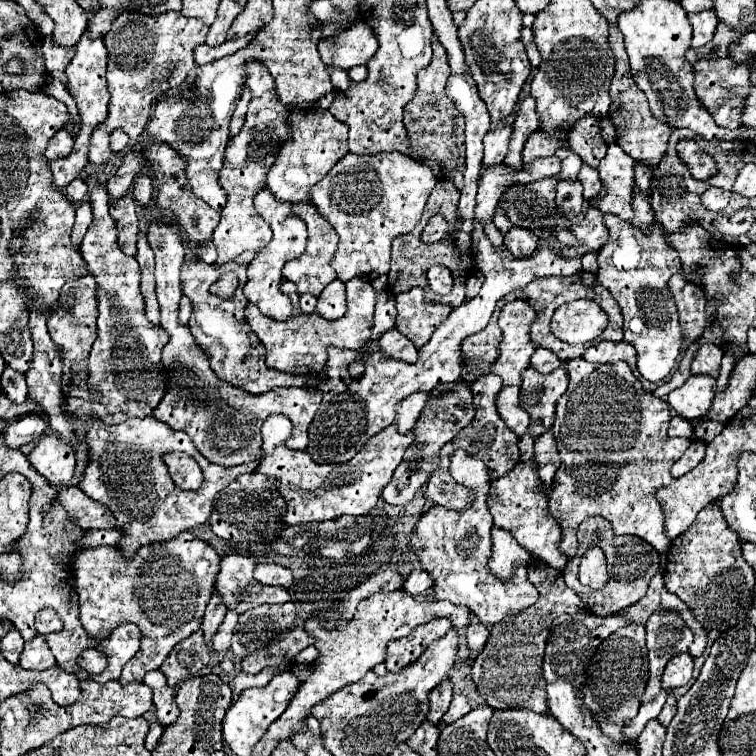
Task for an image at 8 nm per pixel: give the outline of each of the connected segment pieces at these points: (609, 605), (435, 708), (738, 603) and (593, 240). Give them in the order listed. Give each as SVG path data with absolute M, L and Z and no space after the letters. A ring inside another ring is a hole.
M589 517L585 519L581 525L579 525L579 531L577 531L577 539L579 539L579 551L577 551L577 557L571 559L567 563L567 567L563 569L563 577L567 581L567 585L585 601L587 609L595 615L611 615L611 613L617 613L619 609L625 609L633 603L637 603L643 593L647 593L647 585L651 581L651 577L655 575L655 569L659 567L659 553L655 549L651 549L651 545L647 545L647 541L639 539L639 537L629 537L629 535L623 535L623 537L617 537L611 529L611 523L603 517ZM595 531L601 531L601 537L597 543L599 547L607 553L607 569L609 569L609 581L605 587L597 589L597 591L591 591L589 587L583 587L577 579L577 569L579 569L579 561L583 557L583 553L595 543Z
M445 681L443 685L437 685L437 689L431 691L431 695L429 695L431 709L429 709L427 719L431 719L435 725L441 723L443 713L449 709L449 703L453 699L453 691L451 689L453 689L453 683L451 681Z
M717 501L705 505L695 517L695 523L671 541L667 549L665 587L687 603L705 631L715 629L723 633L747 617L753 605L755 571L745 563L739 537L725 523Z
M589 207L585 213L585 219L569 229L577 237L577 245L561 245L559 255L563 259L583 257L585 253L601 249L601 245L607 241L607 227L603 225L603 215L595 211L595 207Z

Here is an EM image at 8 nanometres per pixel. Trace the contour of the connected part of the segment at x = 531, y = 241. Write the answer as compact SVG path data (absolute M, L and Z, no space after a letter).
M511 229L505 237L505 249L515 257L531 257L537 249L537 237L535 233L527 233L527 229Z

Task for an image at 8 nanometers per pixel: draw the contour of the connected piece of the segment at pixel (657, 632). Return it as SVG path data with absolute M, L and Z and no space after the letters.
M653 613L647 621L647 651L649 651L649 681L641 703L653 701L661 689L661 675L667 661L685 653L693 643L691 631L677 613Z

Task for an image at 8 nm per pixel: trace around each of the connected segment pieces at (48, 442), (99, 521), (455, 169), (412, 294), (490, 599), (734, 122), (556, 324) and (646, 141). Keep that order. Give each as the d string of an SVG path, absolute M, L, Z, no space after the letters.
M53 435L43 437L27 459L53 485L65 485L75 473L73 449Z
M61 487L55 495L55 501L71 515L71 521L81 529L113 529L115 517L99 505L99 501L87 499L79 487Z
M433 37L433 59L427 65L427 69L421 69L417 73L417 91L411 103L405 109L405 127L411 141L411 157L419 159L419 163L429 165L435 171L437 179L449 179L457 185L457 189L463 187L463 115L451 105L451 99L445 95L445 81L449 77L449 65L447 65L447 51L439 43L437 37Z
M413 287L405 293L399 293L395 299L395 307L395 329L407 339L411 339L417 349L421 349L431 339L433 331L445 321L445 317L453 309L451 305L425 301L425 291L421 287Z
M457 451L451 457L451 475L455 477L457 483L461 483L463 487L467 487L469 491L475 491L475 499L471 501L471 505L463 511L451 511L445 507L429 507L417 521L413 533L411 533L411 541L409 547L411 551L417 555L423 571L427 571L433 579L433 595L435 601L451 601L453 605L465 605L471 609L471 613L481 621L481 623L499 623L505 617L517 615L519 611L525 609L525 605L531 605L537 601L539 593L535 589L535 585L529 583L527 579L527 567L525 565L515 565L513 577L509 581L503 581L499 577L495 577L487 565L489 557L491 557L491 515L489 509L485 505L487 501L487 489L489 489L489 469L483 461L479 461L477 457L471 457L465 451Z
M731 57L725 59L703 59L697 61L695 67L695 93L703 105L709 105L709 113L713 119L727 129L739 129L741 127L741 111L745 105L745 99L751 93L751 65L755 63L755 57L747 63L735 63Z
M593 301L563 303L551 321L553 333L567 343L587 343L603 333L607 327L607 313Z
M615 71L609 91L611 91L611 99L613 99L613 103L609 107L609 117L617 131L617 145L635 161L645 161L647 165L657 165L667 151L671 127L663 125L661 121L655 121L655 117L651 117L647 97L635 85L629 71Z

